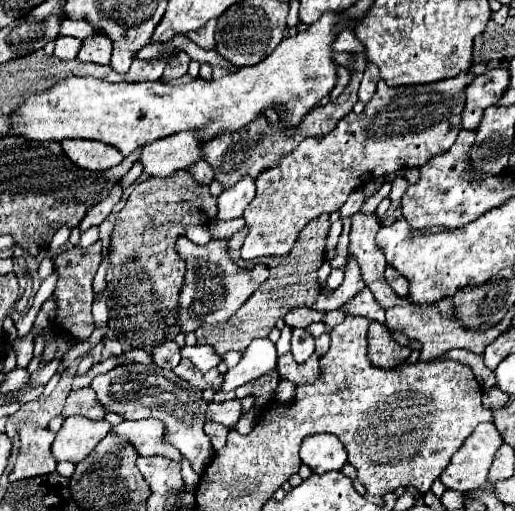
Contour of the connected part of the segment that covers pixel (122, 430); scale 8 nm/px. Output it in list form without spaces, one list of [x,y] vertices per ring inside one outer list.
[[[148,418],[143,421],[123,421],[111,429],[111,435],[133,445],[139,455],[149,455],[149,451],[153,451],[153,455],[163,455],[177,462],[182,466],[181,473],[185,484],[194,488],[200,477],[177,449],[161,443],[161,431],[163,431],[163,423],[157,419]]]

